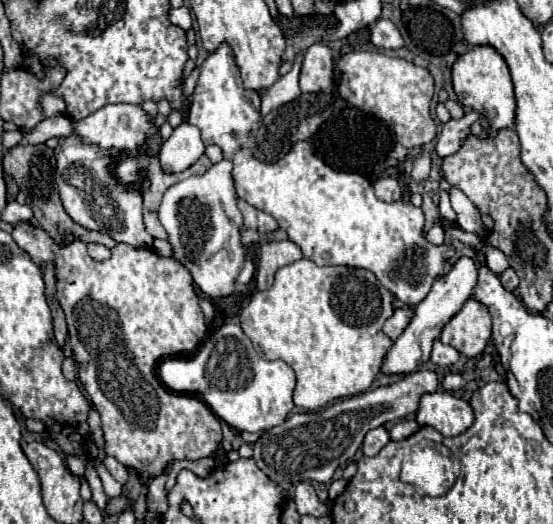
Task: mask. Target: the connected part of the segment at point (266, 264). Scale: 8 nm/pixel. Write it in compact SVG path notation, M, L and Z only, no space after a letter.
M291 239L263 243L259 251L259 265L257 265L257 275L255 275L257 289L259 291L269 289L269 285L273 285L273 277L277 269L291 265L299 259L303 259L303 253L299 245L295 245Z

